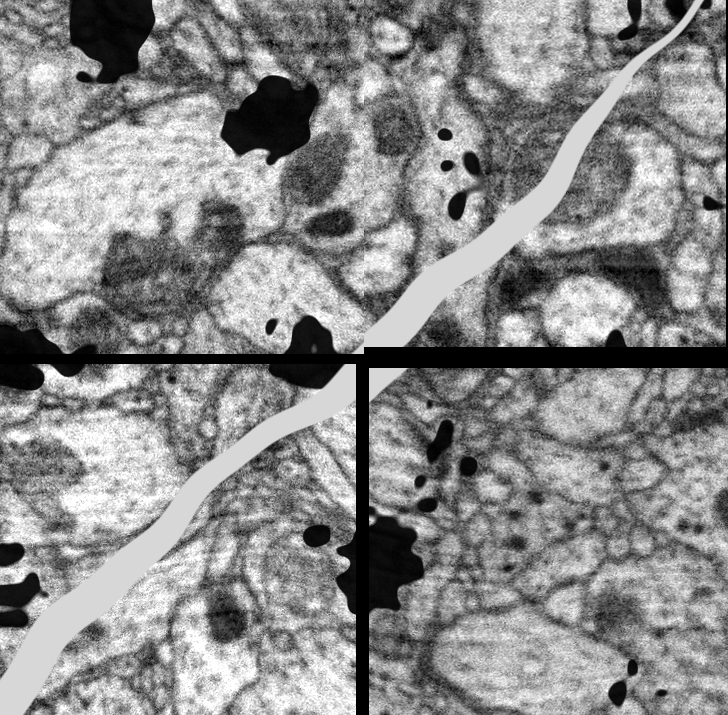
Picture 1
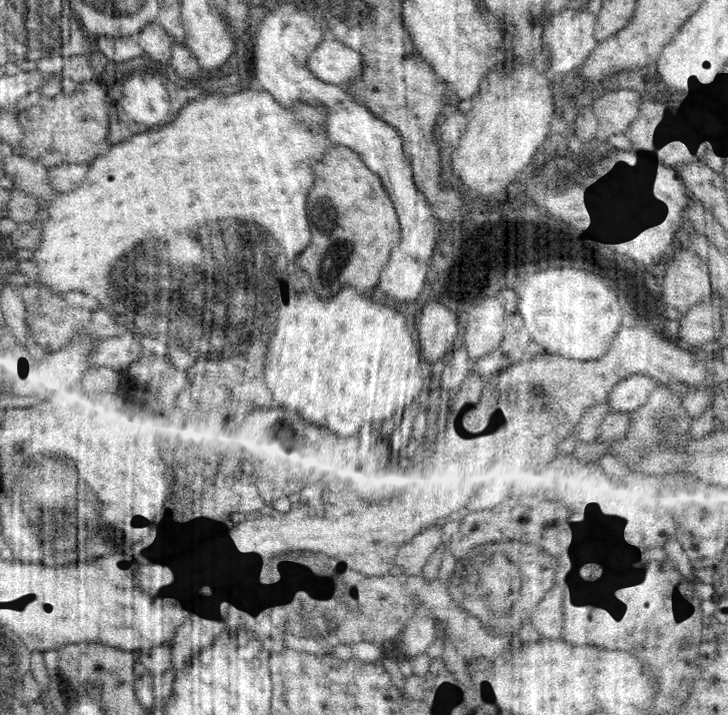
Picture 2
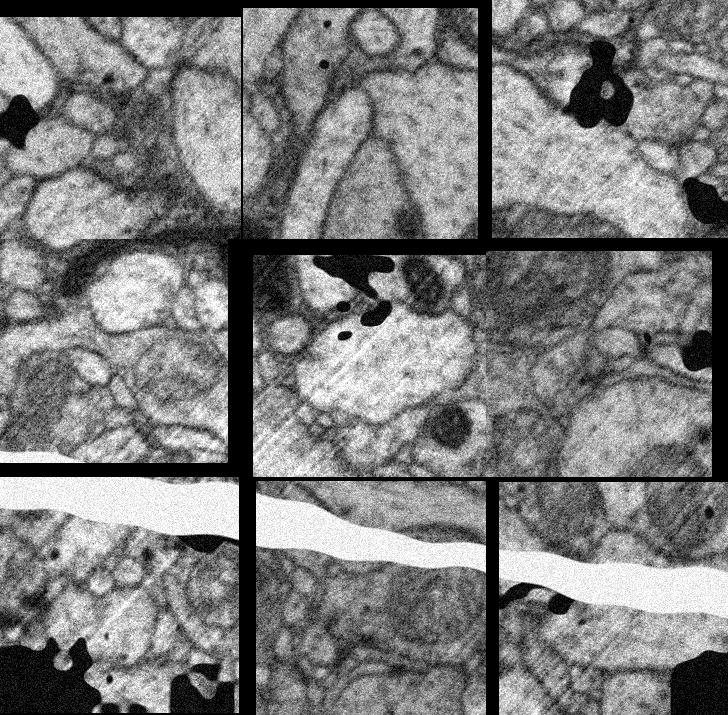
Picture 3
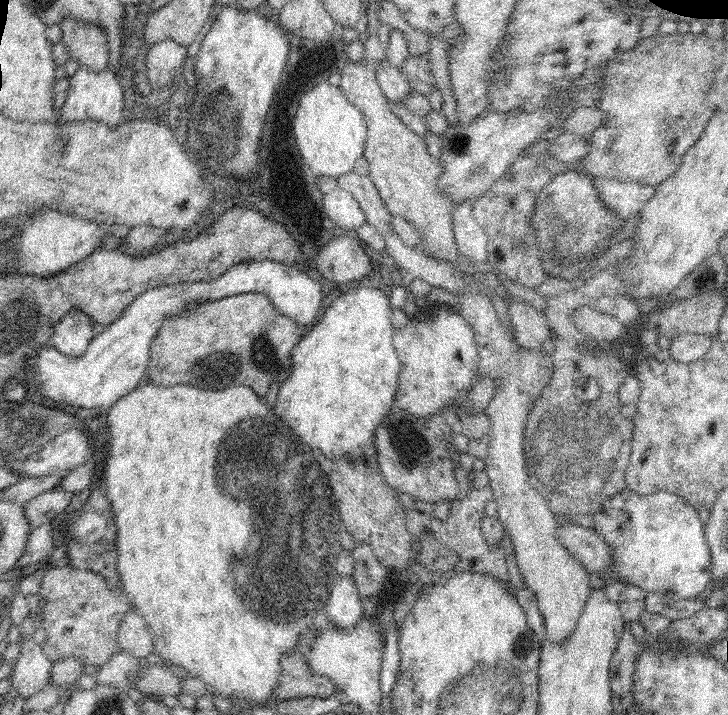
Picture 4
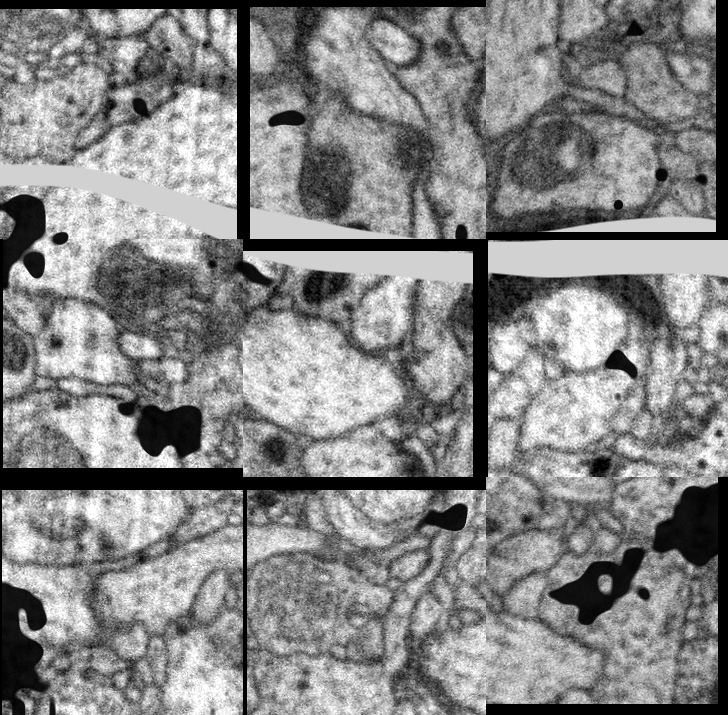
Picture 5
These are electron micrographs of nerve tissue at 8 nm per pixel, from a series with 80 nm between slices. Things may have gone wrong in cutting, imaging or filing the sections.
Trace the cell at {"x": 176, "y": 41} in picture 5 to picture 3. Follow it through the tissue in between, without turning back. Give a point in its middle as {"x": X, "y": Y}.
{"x": 564, "y": 14}

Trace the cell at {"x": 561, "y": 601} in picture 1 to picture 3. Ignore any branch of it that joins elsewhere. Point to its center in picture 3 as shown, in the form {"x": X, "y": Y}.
{"x": 166, "y": 635}

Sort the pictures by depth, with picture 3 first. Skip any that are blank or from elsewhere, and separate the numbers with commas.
3, 2, 4, 5, 1

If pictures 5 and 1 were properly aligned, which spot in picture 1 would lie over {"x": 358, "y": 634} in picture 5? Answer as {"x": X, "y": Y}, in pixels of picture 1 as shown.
{"x": 377, "y": 623}

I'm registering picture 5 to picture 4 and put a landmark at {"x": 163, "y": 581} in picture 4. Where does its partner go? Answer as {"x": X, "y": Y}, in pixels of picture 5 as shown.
{"x": 98, "y": 202}

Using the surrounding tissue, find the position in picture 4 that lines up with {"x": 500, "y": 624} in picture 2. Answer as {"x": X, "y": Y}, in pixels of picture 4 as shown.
{"x": 620, "y": 244}

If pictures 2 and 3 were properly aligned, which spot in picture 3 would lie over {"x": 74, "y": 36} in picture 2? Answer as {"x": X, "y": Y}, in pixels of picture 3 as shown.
{"x": 653, "y": 18}

